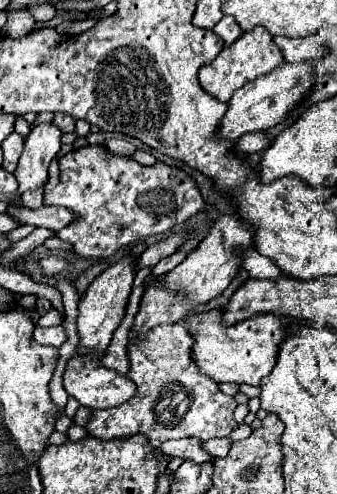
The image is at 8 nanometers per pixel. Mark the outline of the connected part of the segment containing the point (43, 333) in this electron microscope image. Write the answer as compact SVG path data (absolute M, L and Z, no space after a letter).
M37 326L35 332L33 332L35 340L39 344L45 344L45 346L55 346L59 348L63 342L65 342L65 332L63 332L63 326L53 326L53 328L41 328Z

